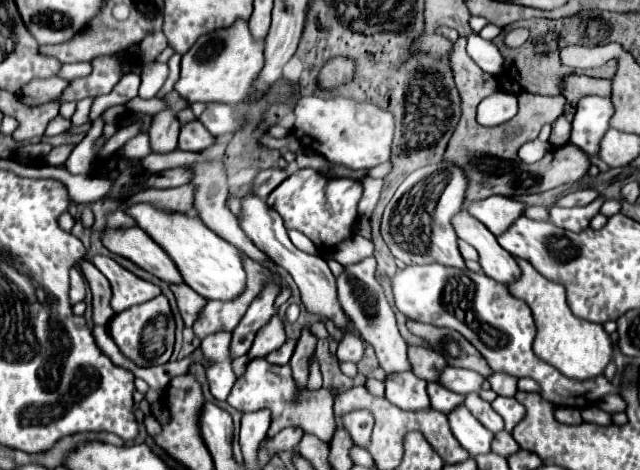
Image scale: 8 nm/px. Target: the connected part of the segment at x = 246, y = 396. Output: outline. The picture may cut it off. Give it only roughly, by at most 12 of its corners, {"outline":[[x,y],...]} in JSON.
{"outline":[[247,364],[227,402],[271,412],[267,438],[299,426],[329,442],[327,388],[301,390],[291,366]]}

